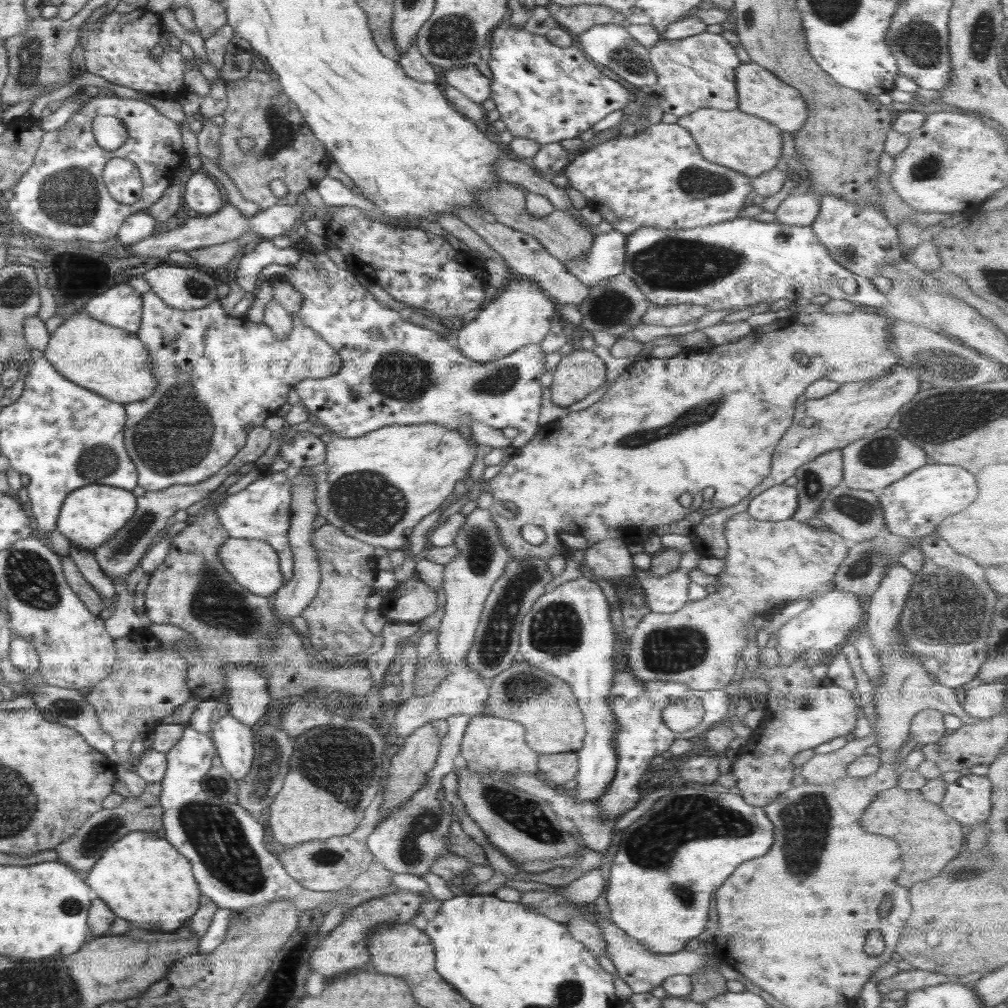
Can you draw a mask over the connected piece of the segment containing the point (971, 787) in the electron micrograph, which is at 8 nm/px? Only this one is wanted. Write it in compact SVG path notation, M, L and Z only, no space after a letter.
M964 773L946 787L941 808L966 830L978 827L991 814L992 783L986 776Z

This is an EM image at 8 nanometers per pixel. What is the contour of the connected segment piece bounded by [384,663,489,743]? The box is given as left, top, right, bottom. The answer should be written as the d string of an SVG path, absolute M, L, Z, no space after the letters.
M463 663L459 668L453 670L442 680L441 684L435 687L435 690L427 696L421 698L411 698L398 707L395 715L395 722L386 728L389 742L396 742L397 738L403 740L409 734L412 734L420 726L424 726L431 721L447 720L450 716L467 715L472 718L476 715L482 715L486 700L488 699L489 681L483 678L481 674L475 672L472 667L466 667Z

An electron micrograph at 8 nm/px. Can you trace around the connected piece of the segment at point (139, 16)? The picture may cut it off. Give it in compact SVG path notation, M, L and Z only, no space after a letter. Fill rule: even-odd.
M138 8L128 13L118 13L113 10L110 14L106 15L101 22L86 23L86 28L82 28L82 49L84 50L84 58L86 70L102 76L109 82L118 84L120 86L127 86L139 92L146 92L149 95L160 96L163 98L182 101L186 98L187 94L191 91L188 86L184 84L186 63L192 63L193 68L198 69L198 60L196 57L192 60L184 58L178 49L170 45L170 42L161 42L163 25L159 15L145 8ZM161 44L164 48L160 57L153 57L150 50Z

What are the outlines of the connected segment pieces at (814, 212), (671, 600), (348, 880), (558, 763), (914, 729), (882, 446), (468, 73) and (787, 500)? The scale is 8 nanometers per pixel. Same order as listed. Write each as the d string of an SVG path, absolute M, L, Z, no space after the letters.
M810 191L789 196L774 212L777 223L789 226L811 226L819 214L819 202L820 197Z
M694 549L683 552L678 569L656 578L650 570L634 570L635 582L644 588L645 600L652 612L660 614L680 610L688 600L688 586L691 582L688 572L697 568L700 554Z
M349 835L296 844L286 848L277 857L286 873L304 888L324 892L347 889L356 877L364 875L370 862L375 860L366 844L353 840Z
M557 753L540 756L537 773L553 787L561 788L568 780L572 780L578 772L576 753Z
M926 709L914 716L909 728L909 736L920 749L925 745L936 743L948 734L943 724L945 715L935 709Z
M890 427L862 437L841 449L843 458L843 484L850 489L876 492L928 464L928 454L923 447L902 438Z
M474 64L448 70L446 82L474 102L482 103L490 98L491 80L482 75Z
M784 483L767 488L750 501L746 511L759 521L790 519L799 505L797 493L794 486Z

